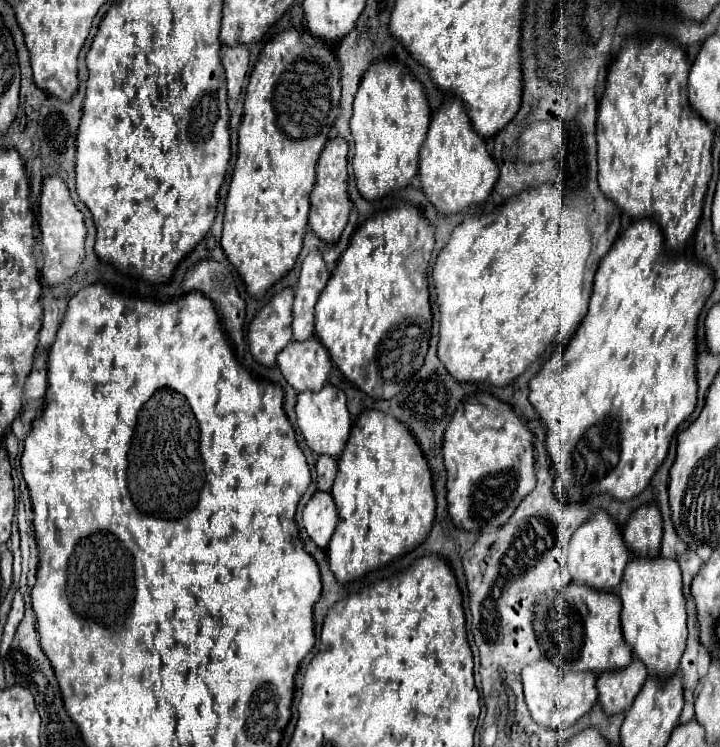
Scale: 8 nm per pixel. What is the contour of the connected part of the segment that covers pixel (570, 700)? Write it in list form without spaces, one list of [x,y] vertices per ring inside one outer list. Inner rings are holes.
[[[548,659],[530,663],[528,667],[522,669],[522,685],[524,685],[524,697],[532,719],[538,725],[544,725],[550,729],[568,729],[582,715],[586,715],[596,703],[598,699],[596,677],[598,675],[590,671],[582,671],[582,673],[558,671],[558,667]]]

